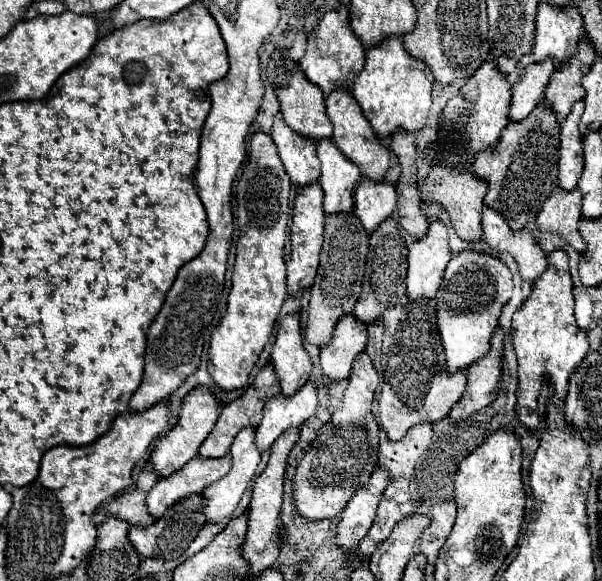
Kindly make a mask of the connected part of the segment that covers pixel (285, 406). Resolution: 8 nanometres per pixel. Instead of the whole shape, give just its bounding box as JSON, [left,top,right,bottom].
[256,381,318,451]

